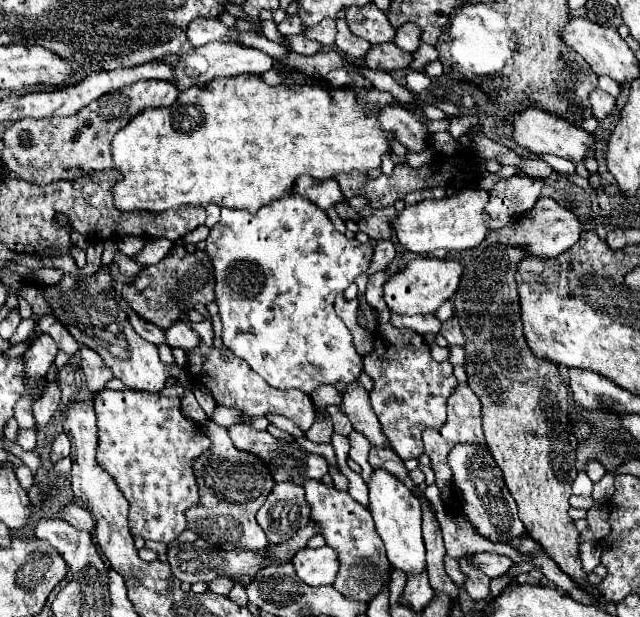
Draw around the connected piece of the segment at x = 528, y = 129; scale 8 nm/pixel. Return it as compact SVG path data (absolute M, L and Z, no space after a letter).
M527 107L515 115L511 115L511 141L517 145L517 147L523 147L527 151L531 151L533 155L543 155L543 153L551 153L551 155L557 155L557 157L563 157L563 159L569 159L571 163L583 163L585 159L585 151L587 147L595 147L595 141L593 141L593 135L579 129L579 127L573 127L569 125L565 119L559 119L555 115L549 115L537 107Z

